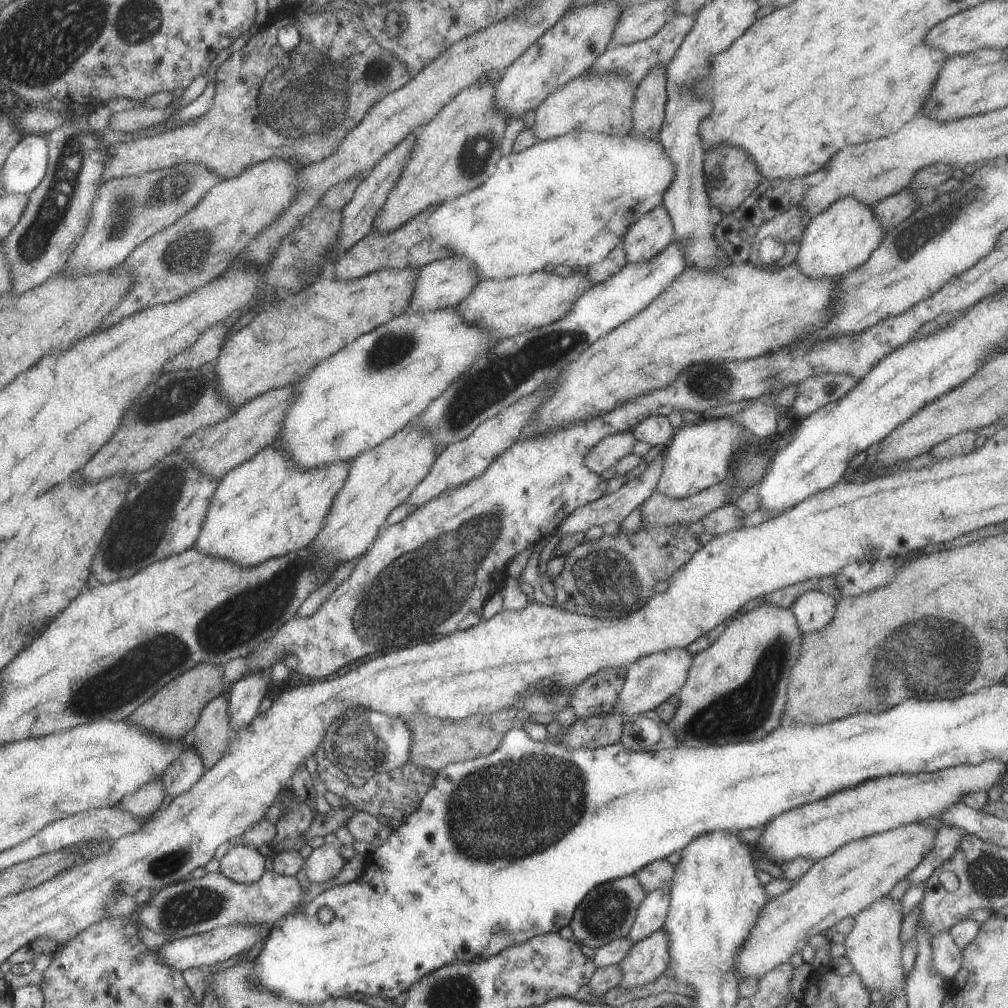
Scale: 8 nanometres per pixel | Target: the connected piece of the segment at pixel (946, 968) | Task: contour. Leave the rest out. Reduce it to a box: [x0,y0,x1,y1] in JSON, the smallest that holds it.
[930,930,962,982]

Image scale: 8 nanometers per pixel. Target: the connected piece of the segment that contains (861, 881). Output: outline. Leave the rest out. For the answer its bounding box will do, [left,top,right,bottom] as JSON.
[734,823,934,979]

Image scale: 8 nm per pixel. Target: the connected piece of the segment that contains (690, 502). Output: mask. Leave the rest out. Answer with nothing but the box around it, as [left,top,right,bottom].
[637,481,731,525]

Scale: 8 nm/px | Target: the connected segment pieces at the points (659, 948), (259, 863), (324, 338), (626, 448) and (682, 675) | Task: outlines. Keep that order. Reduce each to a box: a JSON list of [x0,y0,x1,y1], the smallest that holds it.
[[618,929,668,986],[218,845,266,884],[211,267,418,408],[583,430,636,475],[615,647,692,717]]

